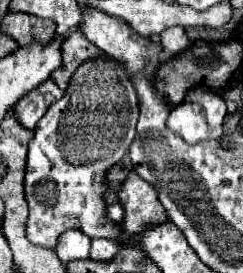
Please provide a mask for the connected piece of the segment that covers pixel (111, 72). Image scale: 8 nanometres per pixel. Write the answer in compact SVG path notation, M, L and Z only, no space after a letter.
M97 57L85 61L71 77L65 95L51 105L47 115L35 127L35 137L29 141L27 175L25 175L25 197L29 203L27 237L39 245L55 251L57 239L67 229L79 229L87 237L105 237L119 241L121 223L107 219L105 211L105 191L107 191L107 171L123 159L135 137L135 125L139 117L139 99L131 77L125 71L123 61L111 57Z

